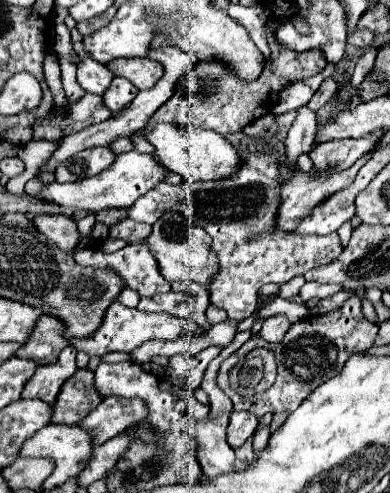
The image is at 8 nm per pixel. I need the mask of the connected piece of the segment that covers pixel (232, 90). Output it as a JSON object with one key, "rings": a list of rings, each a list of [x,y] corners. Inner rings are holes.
{"rings":[[[267,26],[267,42],[271,48],[271,56],[267,60],[267,66],[263,68],[263,74],[255,82],[239,82],[239,78],[231,78],[219,62],[197,62],[187,76],[183,76],[173,96],[151,116],[149,122],[175,122],[187,128],[207,128],[215,130],[219,134],[229,132],[241,132],[247,124],[255,122],[263,114],[271,114],[273,106],[277,104],[277,94],[291,82],[307,80],[315,74],[319,74],[327,60],[319,50],[307,50],[307,52],[295,52],[287,50],[285,46],[279,46],[279,40],[275,38],[275,32]]]}

